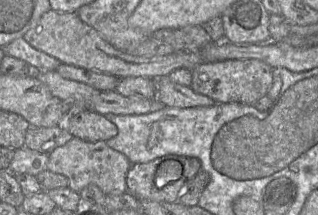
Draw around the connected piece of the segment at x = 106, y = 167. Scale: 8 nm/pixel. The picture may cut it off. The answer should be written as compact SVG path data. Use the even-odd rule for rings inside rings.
M72 137L66 144L51 151L48 157L47 169L67 177L68 187L77 193L90 184L98 186L105 195L120 195L127 191L126 174L132 163L105 141L89 142Z

